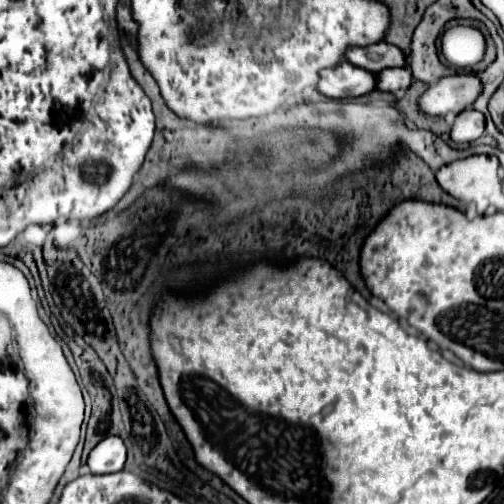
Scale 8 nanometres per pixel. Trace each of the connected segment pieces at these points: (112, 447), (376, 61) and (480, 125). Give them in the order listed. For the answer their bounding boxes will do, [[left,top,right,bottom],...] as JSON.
[[87,436,127,474],[345,42,407,72],[451,110,485,144]]

